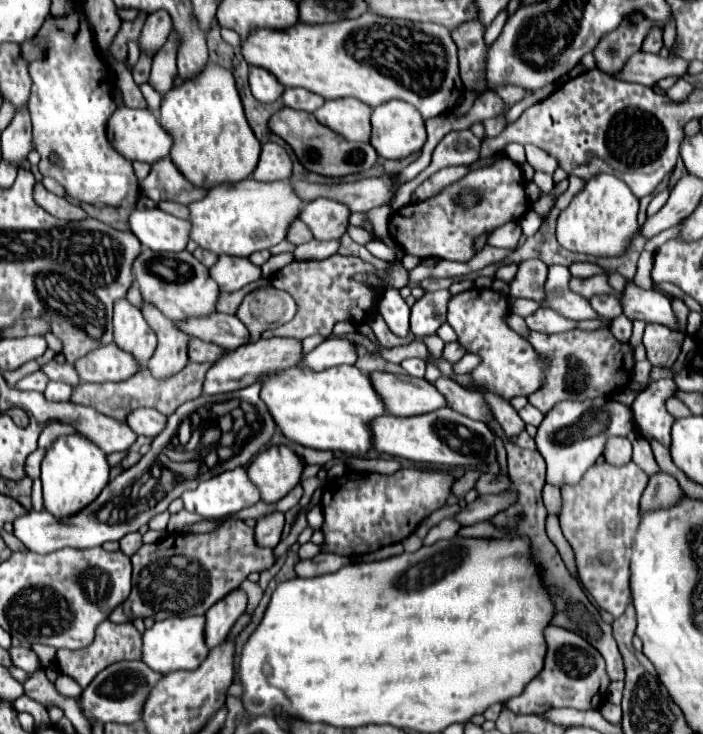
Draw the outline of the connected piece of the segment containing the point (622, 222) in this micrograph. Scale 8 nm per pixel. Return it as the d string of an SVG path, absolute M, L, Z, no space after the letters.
M598 175L586 181L582 193L578 193L570 205L558 215L556 239L558 243L572 251L592 257L620 257L626 253L630 243L638 233L638 199L624 181L612 175Z

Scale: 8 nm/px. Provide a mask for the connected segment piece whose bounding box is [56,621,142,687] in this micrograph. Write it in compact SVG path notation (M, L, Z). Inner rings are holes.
M102 621L96 629L94 643L88 645L86 649L80 649L80 651L60 649L56 655L56 667L60 669L60 673L76 679L80 683L80 687L88 687L88 683L102 669L106 669L108 665L112 665L116 661L126 661L126 659L142 659L142 637L140 637L140 633L136 631L136 627L132 623L116 625L112 621Z

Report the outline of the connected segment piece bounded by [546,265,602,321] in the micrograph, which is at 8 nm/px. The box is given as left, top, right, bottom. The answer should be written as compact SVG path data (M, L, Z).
M552 265L546 281L546 307L562 313L568 319L602 319L588 303L568 287L570 271L562 265Z

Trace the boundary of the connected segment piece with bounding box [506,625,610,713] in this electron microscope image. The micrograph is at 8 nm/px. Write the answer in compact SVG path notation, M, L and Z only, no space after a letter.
M550 625L546 629L546 641L548 641L548 655L542 673L526 685L522 695L512 697L506 703L506 707L514 713L544 713L554 707L598 709L604 703L610 685L604 657L600 653L596 655L596 649L578 633L566 631L562 627Z

